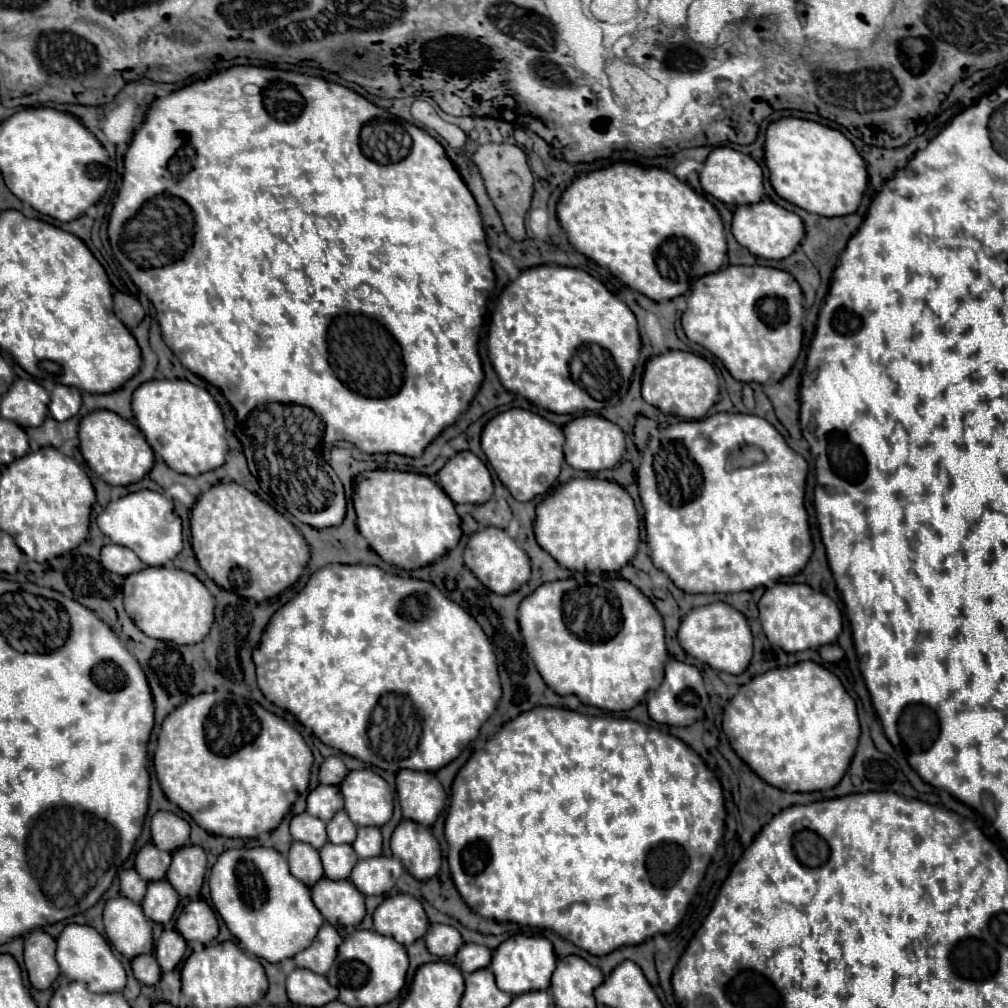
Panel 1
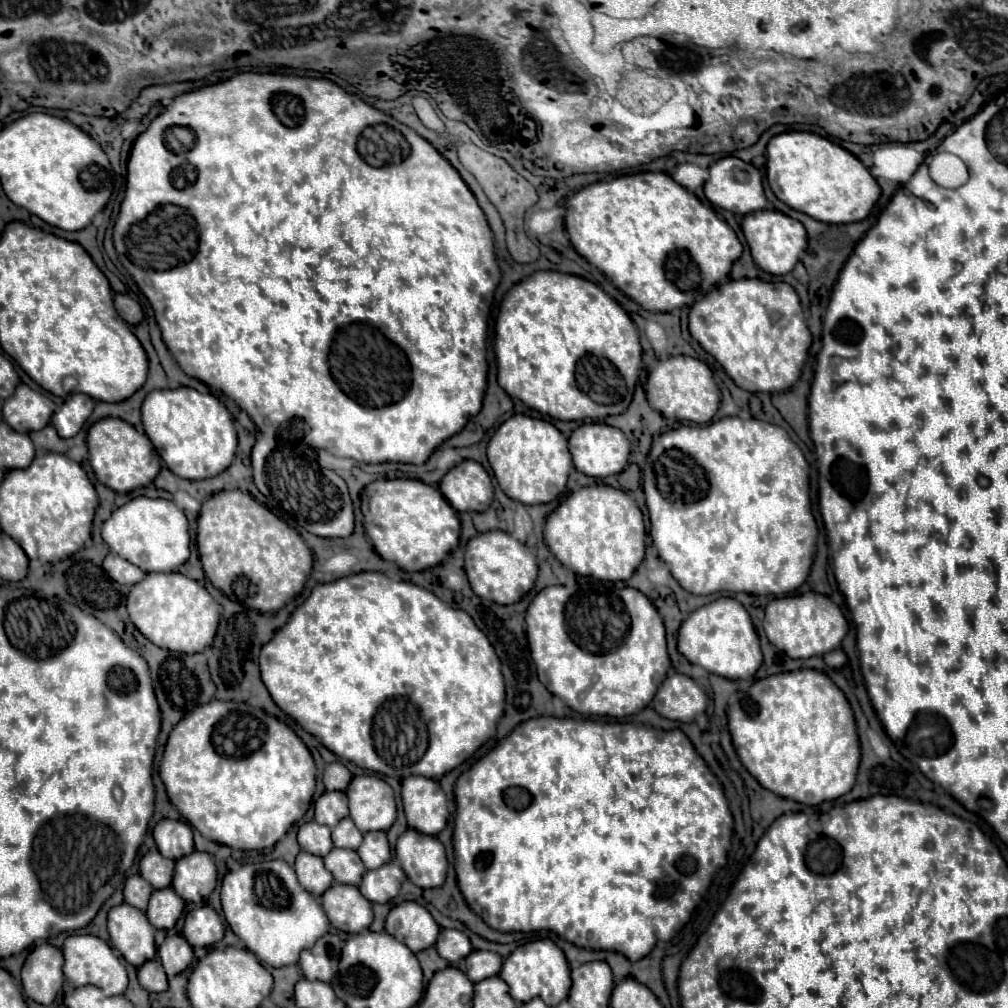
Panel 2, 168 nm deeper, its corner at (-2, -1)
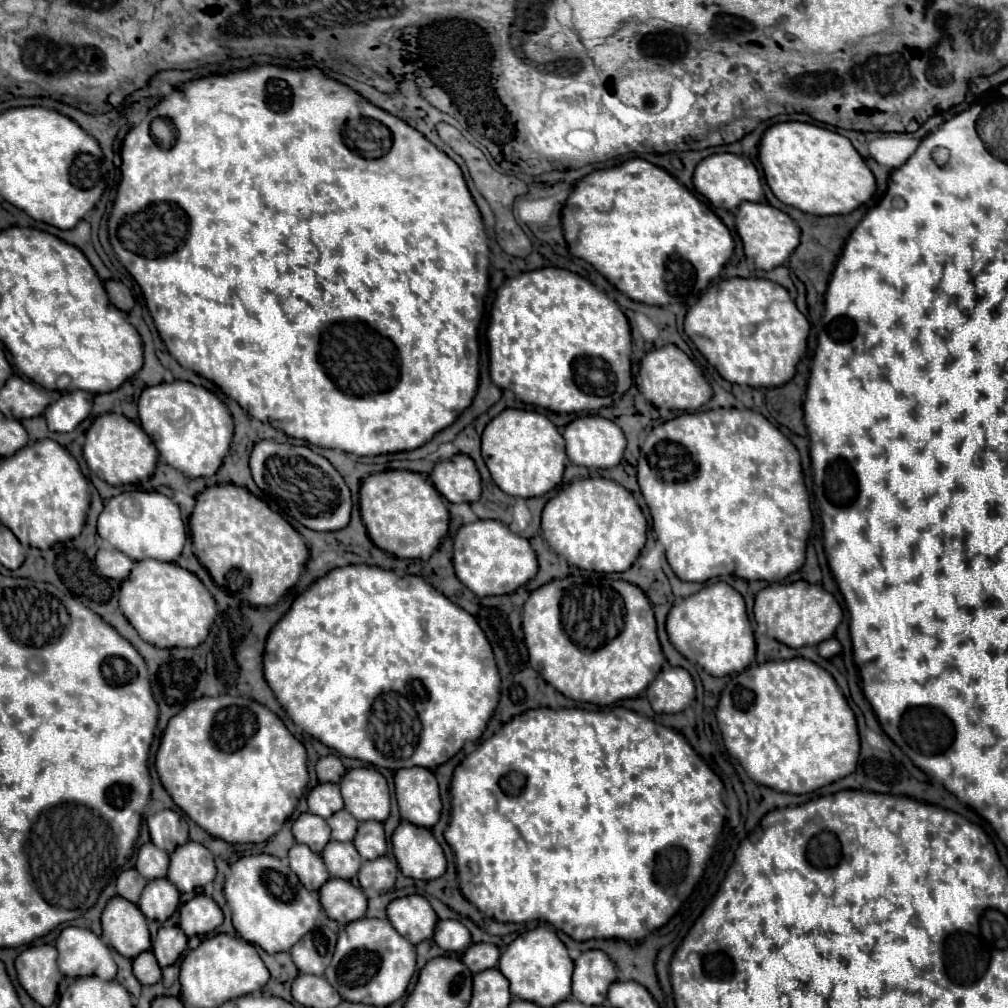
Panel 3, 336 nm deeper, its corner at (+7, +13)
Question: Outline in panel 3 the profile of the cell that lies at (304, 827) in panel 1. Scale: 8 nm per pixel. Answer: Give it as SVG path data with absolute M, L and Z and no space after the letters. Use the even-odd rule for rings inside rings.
M302 813L292 825L292 833L298 843L308 845L314 853L320 853L330 841L330 827L326 819L314 813Z

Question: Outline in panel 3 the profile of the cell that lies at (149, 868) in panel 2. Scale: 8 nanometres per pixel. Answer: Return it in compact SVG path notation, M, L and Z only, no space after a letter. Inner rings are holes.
M144 843L138 849L138 857L136 857L136 869L142 873L142 877L146 877L148 881L154 877L166 877L166 869L168 869L168 853L158 849L152 843Z

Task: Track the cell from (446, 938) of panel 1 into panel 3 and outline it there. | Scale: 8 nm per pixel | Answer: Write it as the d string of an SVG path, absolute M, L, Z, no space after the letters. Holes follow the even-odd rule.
M444 919L436 923L434 941L444 951L462 951L472 943L468 929L460 921L452 921L452 919Z

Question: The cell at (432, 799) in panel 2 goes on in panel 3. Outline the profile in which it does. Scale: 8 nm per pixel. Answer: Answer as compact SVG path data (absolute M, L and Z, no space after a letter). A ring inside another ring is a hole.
M408 767L398 769L394 775L396 801L400 817L414 825L432 827L442 811L436 777L430 769Z

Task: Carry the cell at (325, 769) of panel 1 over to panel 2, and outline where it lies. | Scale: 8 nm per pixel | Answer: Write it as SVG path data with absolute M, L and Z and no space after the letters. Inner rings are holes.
M331 763L323 773L323 783L327 791L345 791L351 783L351 773L343 763Z

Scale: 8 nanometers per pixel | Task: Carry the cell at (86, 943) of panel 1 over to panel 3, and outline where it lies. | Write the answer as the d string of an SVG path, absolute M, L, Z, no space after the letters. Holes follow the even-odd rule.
M64 927L56 939L58 967L66 977L96 975L104 981L116 977L116 963L102 939L82 927Z

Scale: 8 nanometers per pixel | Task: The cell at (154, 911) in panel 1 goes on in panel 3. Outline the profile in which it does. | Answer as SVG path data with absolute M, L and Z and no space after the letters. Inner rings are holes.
M154 879L142 891L140 911L148 921L166 921L178 909L180 893L168 879Z

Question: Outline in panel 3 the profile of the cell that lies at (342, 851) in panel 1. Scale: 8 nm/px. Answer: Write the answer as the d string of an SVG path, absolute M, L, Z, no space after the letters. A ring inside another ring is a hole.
M330 841L320 855L326 863L328 873L338 879L352 879L358 873L362 863L362 857L358 855L352 843Z

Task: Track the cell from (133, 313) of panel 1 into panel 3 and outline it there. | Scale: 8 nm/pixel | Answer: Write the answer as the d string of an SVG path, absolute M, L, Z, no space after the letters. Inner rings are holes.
M106 281L106 291L108 291L108 297L110 301L120 309L120 311L130 311L134 307L134 299L132 299L132 293L130 289L120 283L120 281Z

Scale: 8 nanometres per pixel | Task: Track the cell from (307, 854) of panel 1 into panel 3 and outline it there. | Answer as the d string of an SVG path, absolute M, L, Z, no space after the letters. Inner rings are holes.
M296 843L290 849L288 859L290 859L290 869L294 869L294 873L310 891L318 891L330 879L330 873L326 873L322 857L314 853L308 845Z

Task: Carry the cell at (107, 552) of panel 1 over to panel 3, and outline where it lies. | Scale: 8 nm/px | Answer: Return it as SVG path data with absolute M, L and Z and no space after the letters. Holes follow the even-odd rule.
M100 549L96 553L96 565L104 577L124 581L134 567L134 561L118 549Z

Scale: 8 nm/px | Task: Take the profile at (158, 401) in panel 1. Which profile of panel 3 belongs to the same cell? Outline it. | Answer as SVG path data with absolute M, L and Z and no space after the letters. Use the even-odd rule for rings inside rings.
M190 381L146 387L138 399L138 421L154 441L160 457L188 477L210 477L230 449L234 423L226 405L208 389Z

